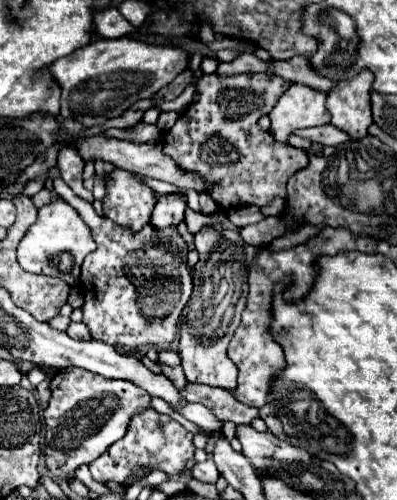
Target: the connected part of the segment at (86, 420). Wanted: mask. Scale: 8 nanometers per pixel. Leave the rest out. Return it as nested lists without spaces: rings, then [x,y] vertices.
[[[62,369],[50,381],[52,397],[46,419],[46,465],[54,477],[74,473],[82,463],[98,459],[128,431],[130,419],[150,407],[152,397],[130,381],[86,373],[86,369]]]

